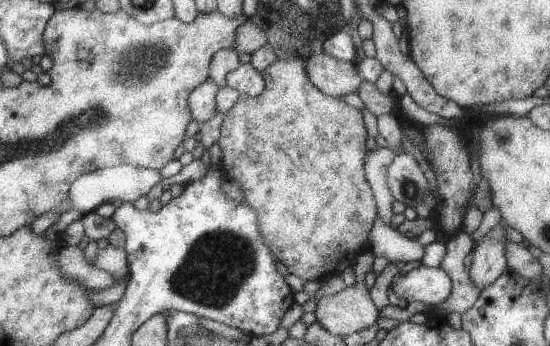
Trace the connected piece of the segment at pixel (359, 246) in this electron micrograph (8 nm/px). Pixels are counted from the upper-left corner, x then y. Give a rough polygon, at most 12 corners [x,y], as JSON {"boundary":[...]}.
{"boundary":[[305,59],[225,112],[221,167],[284,271],[341,274],[378,214],[362,112]]}

